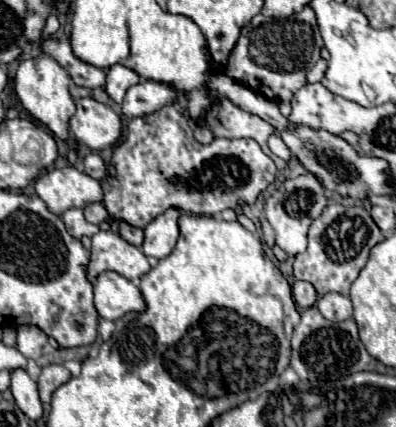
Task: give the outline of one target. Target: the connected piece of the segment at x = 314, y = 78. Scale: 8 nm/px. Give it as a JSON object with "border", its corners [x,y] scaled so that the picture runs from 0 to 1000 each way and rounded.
{"border":[[[811,136],[798,148],[795,159],[788,159],[783,169],[775,171],[775,192],[778,194],[808,192],[821,173],[826,155],[828,155],[828,145],[816,136]]]}

